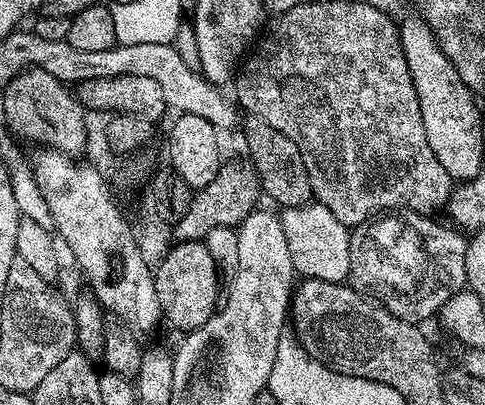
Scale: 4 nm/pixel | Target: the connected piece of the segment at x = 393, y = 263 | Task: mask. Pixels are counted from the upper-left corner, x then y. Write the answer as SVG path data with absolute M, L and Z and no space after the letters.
M389 211L378 215L363 224L356 226L349 234L351 243L351 271L348 284L363 297L376 301L391 315L404 321L425 323L428 317L436 318L441 309L451 299L451 295L462 292L466 288L465 249L467 237L456 228L444 229L431 221L430 216L417 211Z

